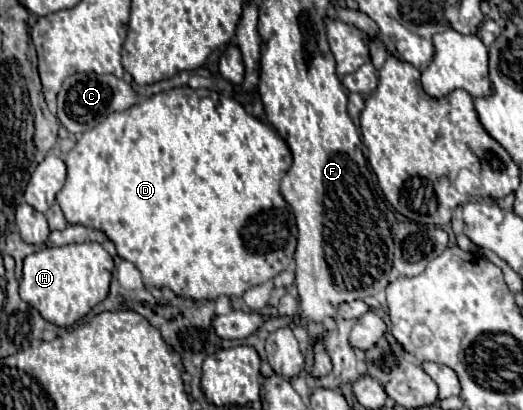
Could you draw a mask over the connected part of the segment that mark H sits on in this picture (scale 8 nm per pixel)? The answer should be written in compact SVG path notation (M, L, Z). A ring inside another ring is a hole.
M82 242L68 246L46 246L24 258L24 276L20 296L30 306L36 306L44 320L56 326L70 326L84 318L98 302L108 296L114 260L98 242Z

